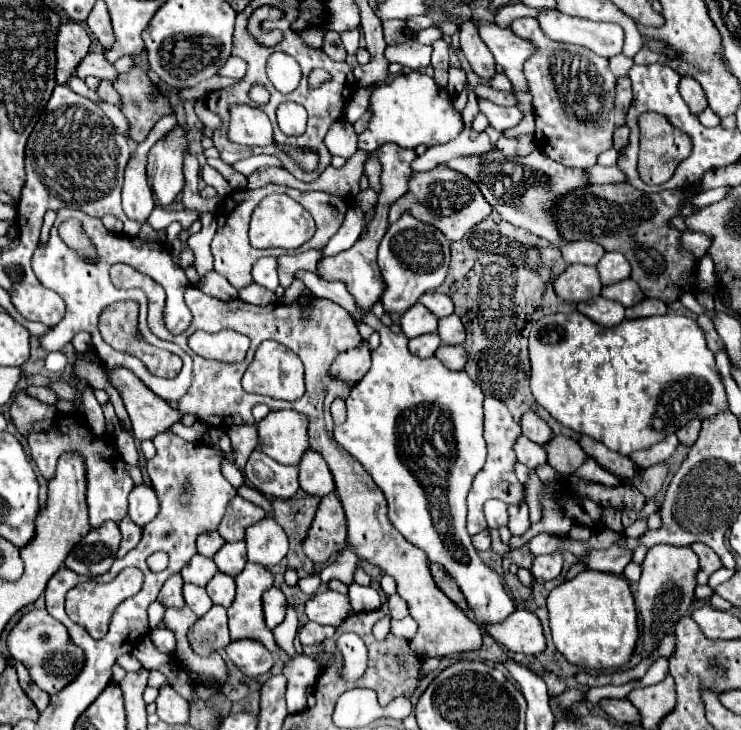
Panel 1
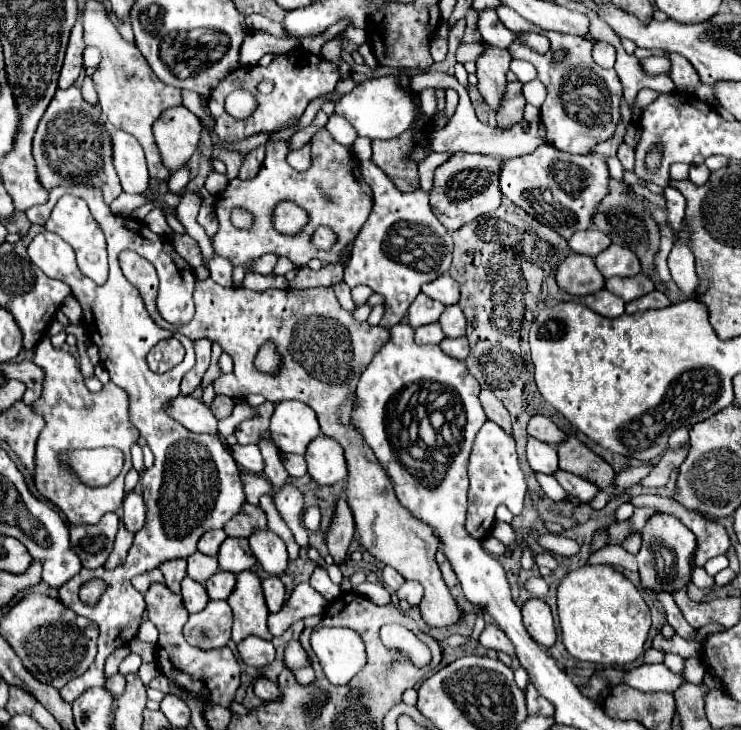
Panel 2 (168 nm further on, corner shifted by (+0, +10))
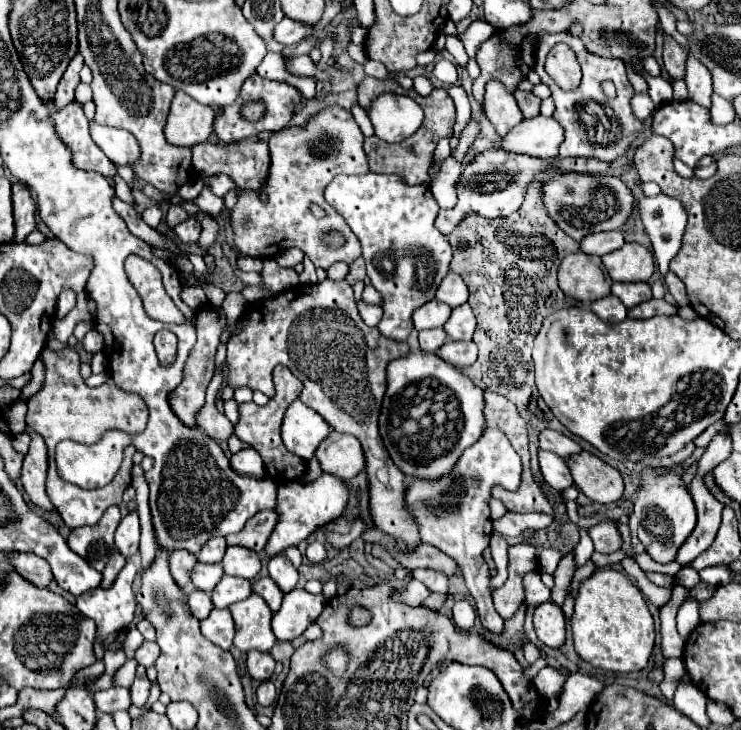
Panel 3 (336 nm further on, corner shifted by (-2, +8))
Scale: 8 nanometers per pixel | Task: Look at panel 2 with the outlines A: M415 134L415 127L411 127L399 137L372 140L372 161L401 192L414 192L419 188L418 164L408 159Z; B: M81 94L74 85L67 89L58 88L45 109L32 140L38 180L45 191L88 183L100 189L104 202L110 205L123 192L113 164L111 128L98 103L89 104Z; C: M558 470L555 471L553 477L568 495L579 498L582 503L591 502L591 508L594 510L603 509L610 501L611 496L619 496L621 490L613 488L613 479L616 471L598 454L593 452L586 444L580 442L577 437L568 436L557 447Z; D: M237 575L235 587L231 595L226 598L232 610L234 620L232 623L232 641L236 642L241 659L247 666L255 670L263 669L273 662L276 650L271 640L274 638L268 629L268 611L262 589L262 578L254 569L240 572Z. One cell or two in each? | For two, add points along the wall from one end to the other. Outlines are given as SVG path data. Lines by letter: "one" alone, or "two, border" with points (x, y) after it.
A: one
B: one
C: two, border (558, 469), (571, 471), (580, 477), (596, 483), (601, 488), (591, 502)
D: two, border (270, 641), (251, 634), (237, 643)

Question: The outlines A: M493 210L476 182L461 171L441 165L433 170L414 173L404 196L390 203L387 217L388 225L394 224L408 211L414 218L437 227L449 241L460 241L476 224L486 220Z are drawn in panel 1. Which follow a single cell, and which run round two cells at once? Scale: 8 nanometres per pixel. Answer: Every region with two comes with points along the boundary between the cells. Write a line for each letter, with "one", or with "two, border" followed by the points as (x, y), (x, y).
A: one

